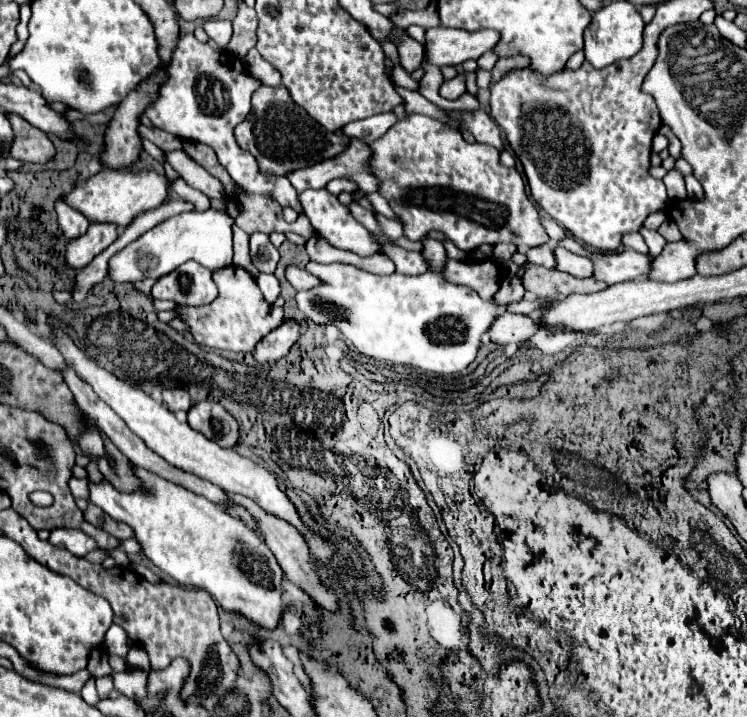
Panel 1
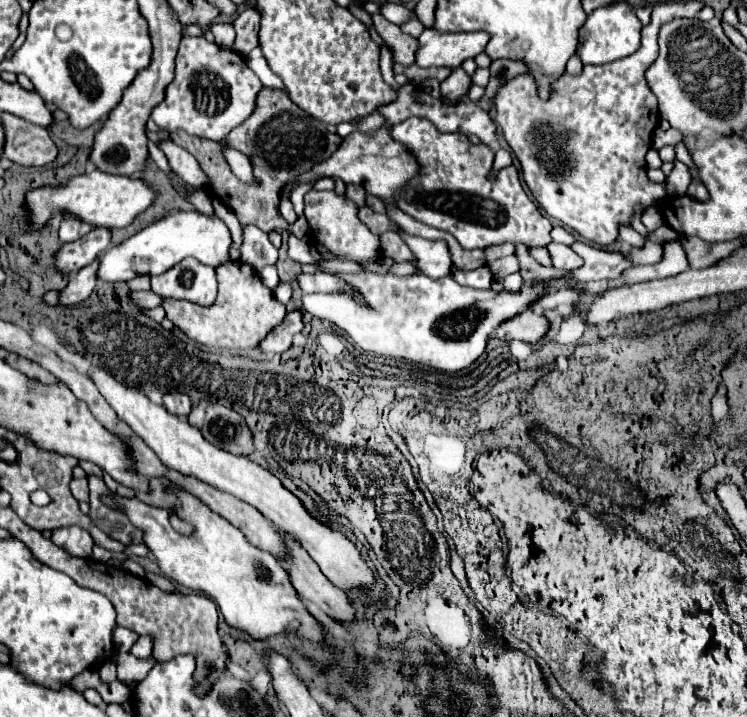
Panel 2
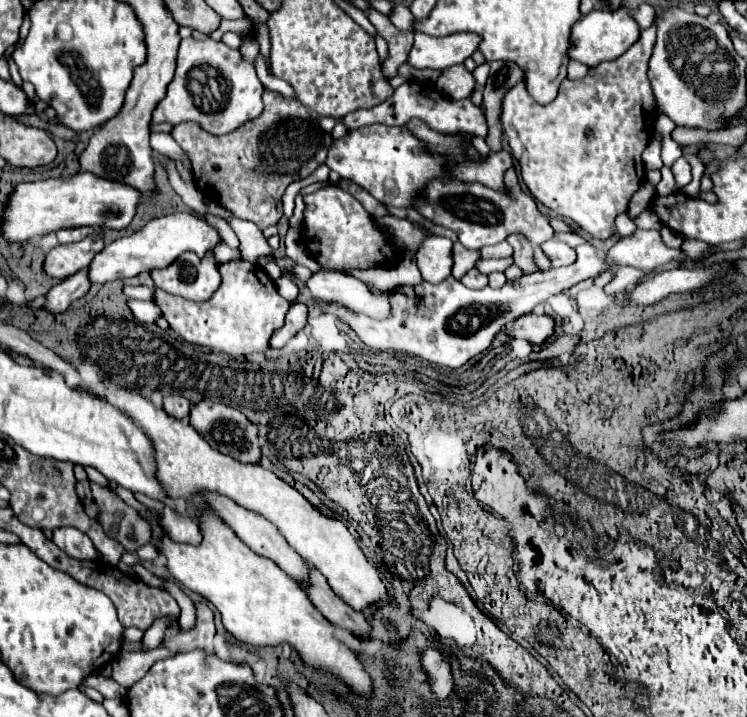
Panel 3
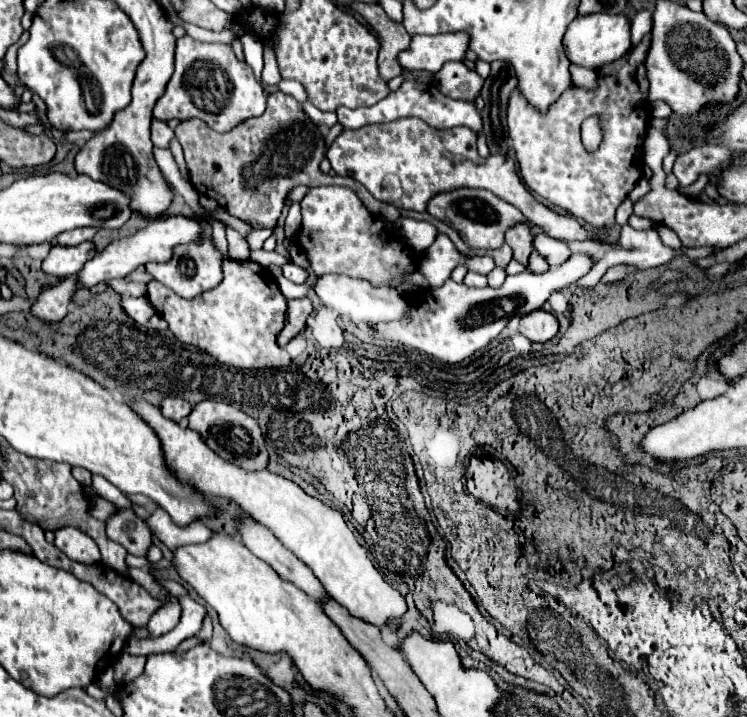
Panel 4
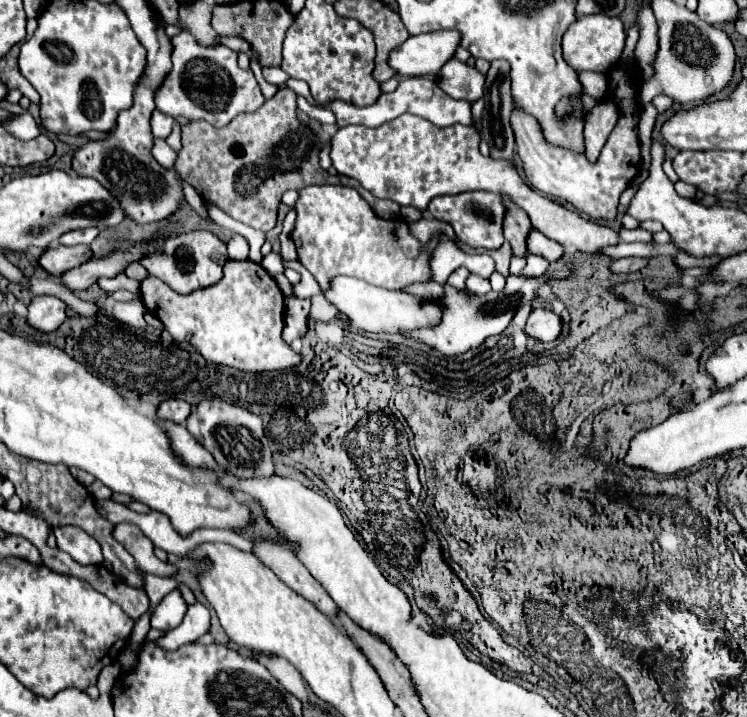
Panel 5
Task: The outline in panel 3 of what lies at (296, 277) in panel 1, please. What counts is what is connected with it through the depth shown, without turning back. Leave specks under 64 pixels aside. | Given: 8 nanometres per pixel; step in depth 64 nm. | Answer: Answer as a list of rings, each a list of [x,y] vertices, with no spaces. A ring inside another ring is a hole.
[[[334,270],[316,272],[306,280],[306,286],[314,298],[344,304],[346,308],[352,308],[354,312],[364,312],[372,318],[388,316],[386,294],[372,296],[372,292],[368,292],[362,280],[352,278],[348,274],[334,272]]]

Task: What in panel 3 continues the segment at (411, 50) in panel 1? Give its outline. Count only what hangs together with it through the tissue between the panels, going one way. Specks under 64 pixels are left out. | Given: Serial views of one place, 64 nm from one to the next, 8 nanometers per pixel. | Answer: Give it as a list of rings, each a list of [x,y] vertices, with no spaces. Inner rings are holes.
[[[370,10],[368,12],[368,20],[374,24],[376,32],[388,42],[388,58],[382,66],[382,72],[386,78],[392,78],[396,76],[396,70],[400,64],[404,64],[408,60],[408,52],[412,50],[412,44],[414,44],[414,34],[410,32],[400,32],[392,22],[390,18],[386,18],[384,14],[380,14],[378,10]]]

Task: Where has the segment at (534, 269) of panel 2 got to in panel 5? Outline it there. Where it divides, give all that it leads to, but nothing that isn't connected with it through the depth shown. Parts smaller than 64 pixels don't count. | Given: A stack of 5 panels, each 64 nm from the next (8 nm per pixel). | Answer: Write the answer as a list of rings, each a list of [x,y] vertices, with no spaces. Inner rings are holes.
[[[502,196],[502,200],[508,208],[508,216],[504,218],[504,236],[506,236],[508,244],[512,246],[514,256],[524,258],[528,254],[526,238],[528,238],[528,232],[532,230],[532,224],[530,224],[528,216],[524,214],[524,210],[514,208],[514,204],[510,204],[510,200],[506,196]]]

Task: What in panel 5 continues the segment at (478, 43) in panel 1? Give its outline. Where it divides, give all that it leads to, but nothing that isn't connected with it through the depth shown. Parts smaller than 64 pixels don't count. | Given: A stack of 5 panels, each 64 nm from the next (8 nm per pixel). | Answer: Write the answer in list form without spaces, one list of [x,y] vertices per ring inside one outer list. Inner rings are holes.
[[[456,30],[410,36],[396,52],[392,52],[390,64],[400,76],[438,74],[438,70],[456,54],[460,40],[462,36]]]

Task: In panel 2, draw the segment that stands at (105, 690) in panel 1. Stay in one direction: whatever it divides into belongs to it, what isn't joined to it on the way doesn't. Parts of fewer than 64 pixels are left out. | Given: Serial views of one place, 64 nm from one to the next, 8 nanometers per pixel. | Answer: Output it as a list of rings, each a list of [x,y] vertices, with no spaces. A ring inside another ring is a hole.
[[[105,662],[98,670],[101,680],[105,683],[111,683],[117,680],[116,666],[112,662]]]

